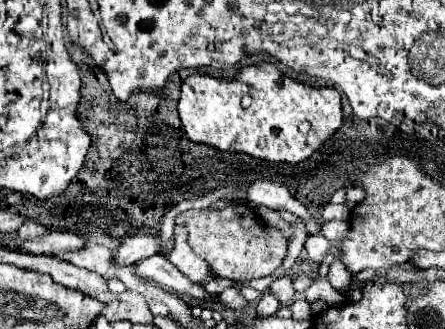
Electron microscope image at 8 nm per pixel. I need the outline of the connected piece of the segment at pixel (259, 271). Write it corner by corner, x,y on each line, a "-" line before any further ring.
234,203
222,211
184,211
176,215
176,225
184,225
188,229
190,247
196,249
196,255
200,255
212,267
216,277
246,281
272,275
286,257
288,239
280,229
262,225
256,211
252,211
248,205
240,207
242,209
238,209
238,203

